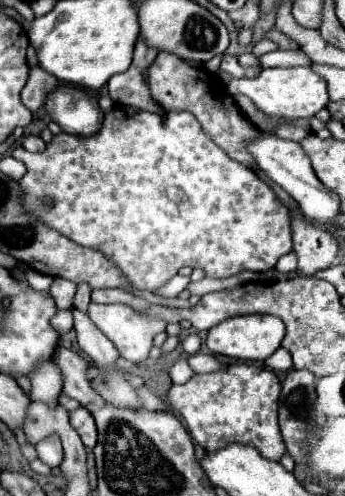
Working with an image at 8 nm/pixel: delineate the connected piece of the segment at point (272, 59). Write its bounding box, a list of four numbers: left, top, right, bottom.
[257,51,311,67]

